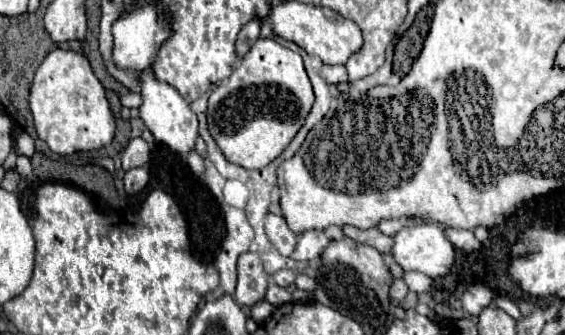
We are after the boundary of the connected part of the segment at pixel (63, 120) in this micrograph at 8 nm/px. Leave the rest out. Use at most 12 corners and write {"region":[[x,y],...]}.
{"region":[[52,50],[30,110],[56,154],[98,150],[114,116],[88,58]]}

